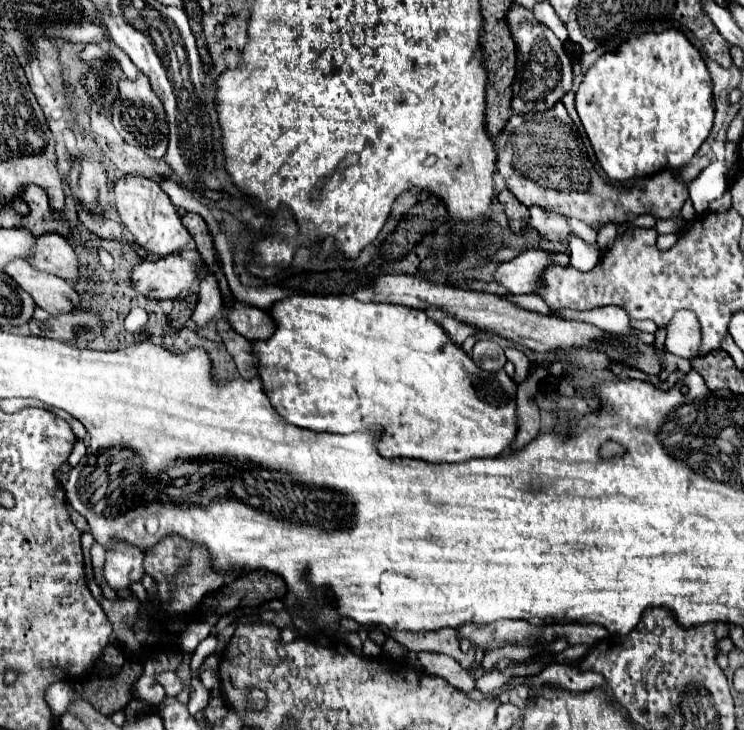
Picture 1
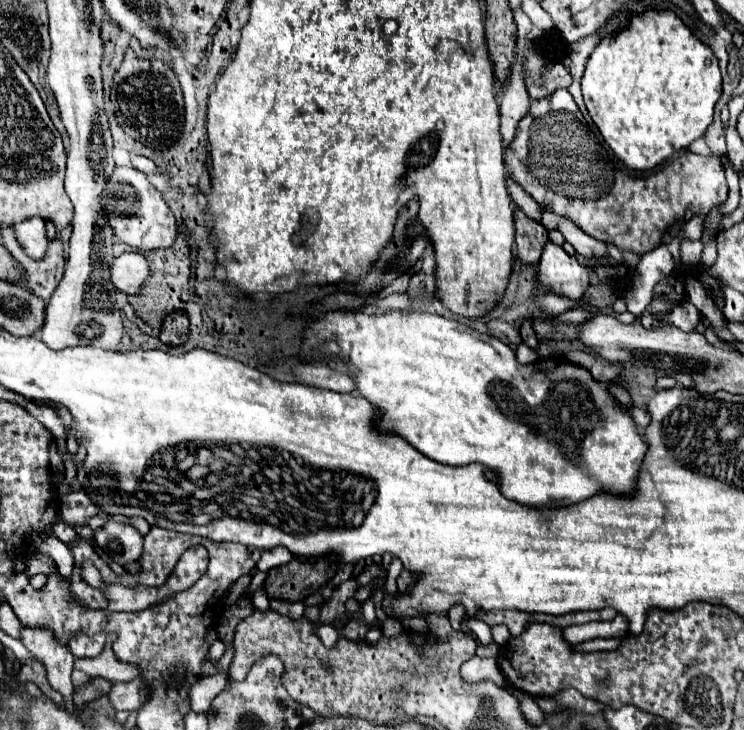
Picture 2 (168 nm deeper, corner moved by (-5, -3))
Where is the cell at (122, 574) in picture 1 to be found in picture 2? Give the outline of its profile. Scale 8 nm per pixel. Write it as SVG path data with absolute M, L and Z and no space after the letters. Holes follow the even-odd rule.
M108 520L104 528L96 530L96 542L100 550L118 566L138 562L144 552L144 536L134 526L116 520Z

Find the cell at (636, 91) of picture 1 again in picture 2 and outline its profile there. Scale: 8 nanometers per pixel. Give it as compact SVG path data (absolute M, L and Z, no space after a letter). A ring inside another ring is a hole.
M644 12L642 16L636 16L624 32L616 38L606 38L596 46L582 76L582 96L592 122L616 158L636 172L656 168L664 160L686 150L694 140L702 138L712 124L714 106L720 94L722 78L716 56L674 12Z

